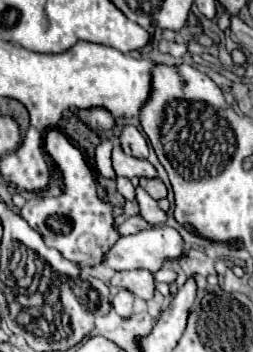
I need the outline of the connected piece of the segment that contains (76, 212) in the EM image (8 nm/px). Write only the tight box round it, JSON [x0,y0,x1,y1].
[20,129,120,265]

